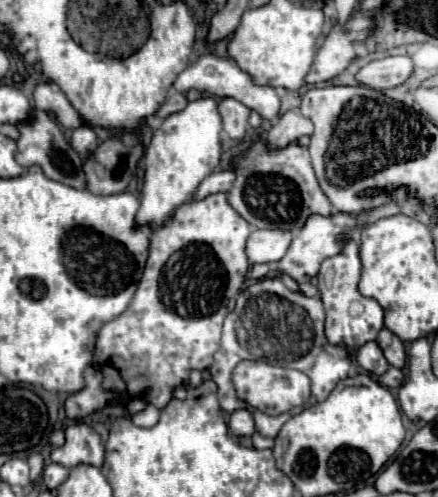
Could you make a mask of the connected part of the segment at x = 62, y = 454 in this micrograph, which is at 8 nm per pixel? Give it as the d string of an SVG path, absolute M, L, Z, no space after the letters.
M86 423L72 425L66 429L66 443L52 451L52 461L64 465L66 469L72 469L80 463L88 463L102 469L104 465L102 437Z

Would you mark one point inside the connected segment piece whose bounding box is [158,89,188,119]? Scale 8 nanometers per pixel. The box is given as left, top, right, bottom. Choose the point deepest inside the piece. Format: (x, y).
(176, 101)

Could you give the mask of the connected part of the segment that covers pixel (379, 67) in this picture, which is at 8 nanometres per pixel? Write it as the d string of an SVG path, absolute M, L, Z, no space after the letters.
M410 57L376 59L376 61L370 61L368 65L364 65L356 73L356 81L360 85L382 91L382 89L388 89L388 87L402 85L410 77L412 69L414 69L414 65L412 65Z

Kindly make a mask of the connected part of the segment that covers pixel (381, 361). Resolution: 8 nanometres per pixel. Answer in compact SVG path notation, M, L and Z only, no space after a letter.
M368 341L366 345L362 345L358 349L358 353L356 353L356 359L358 359L358 363L366 371L370 371L374 375L382 375L390 367L388 361L386 361L386 357L384 357L384 353L382 353L382 349L378 347L376 341Z

